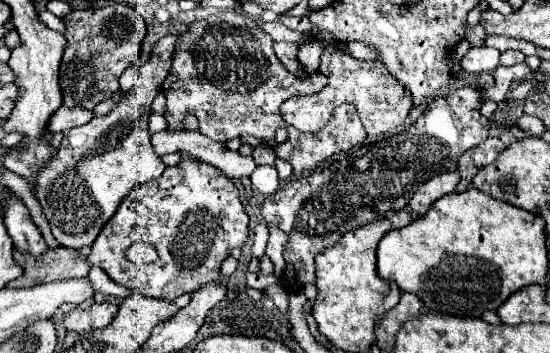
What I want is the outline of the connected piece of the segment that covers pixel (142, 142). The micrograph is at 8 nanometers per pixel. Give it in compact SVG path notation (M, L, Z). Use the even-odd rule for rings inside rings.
M180 34L162 36L150 54L150 60L139 68L138 80L112 112L92 118L80 128L68 130L56 156L44 166L44 172L38 174L36 198L42 212L60 212L60 218L48 218L50 230L60 246L76 250L92 246L122 198L134 186L156 180L166 170L164 162L152 150L146 114L150 114L152 100L172 72L178 38ZM70 202L76 206L76 212L70 212Z

